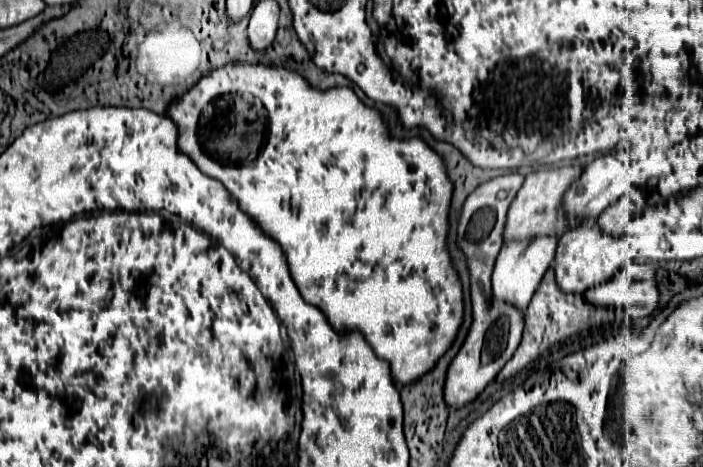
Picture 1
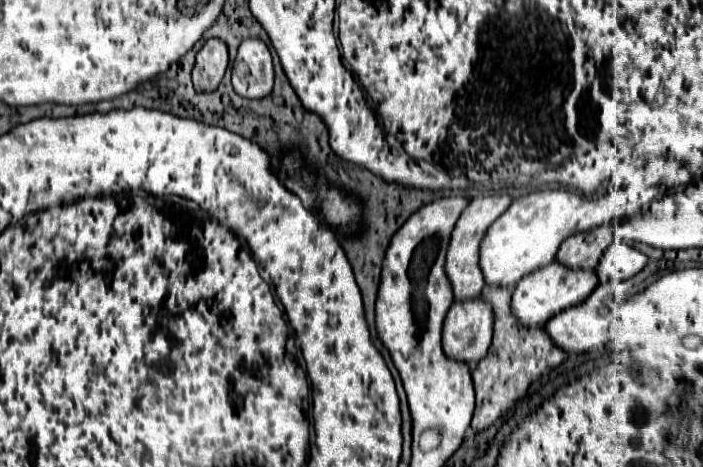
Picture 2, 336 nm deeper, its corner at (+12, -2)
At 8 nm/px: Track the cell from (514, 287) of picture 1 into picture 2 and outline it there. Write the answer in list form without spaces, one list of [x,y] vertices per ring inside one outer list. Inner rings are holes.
[[[474,297],[468,301],[454,301],[446,315],[444,333],[442,333],[442,347],[444,347],[446,357],[464,361],[468,365],[476,365],[480,361],[480,357],[484,357],[484,353],[488,353],[488,349],[490,349],[492,325],[494,325],[492,305],[488,301],[484,301],[482,297]]]

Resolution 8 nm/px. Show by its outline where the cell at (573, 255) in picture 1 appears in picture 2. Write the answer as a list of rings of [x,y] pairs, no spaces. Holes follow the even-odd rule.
[[[552,261],[550,265],[526,275],[518,283],[512,295],[512,311],[516,313],[522,325],[540,325],[554,317],[556,313],[582,303],[592,293],[592,289],[596,289],[596,285],[598,285],[596,271],[570,269],[568,265],[560,265],[560,261]]]

